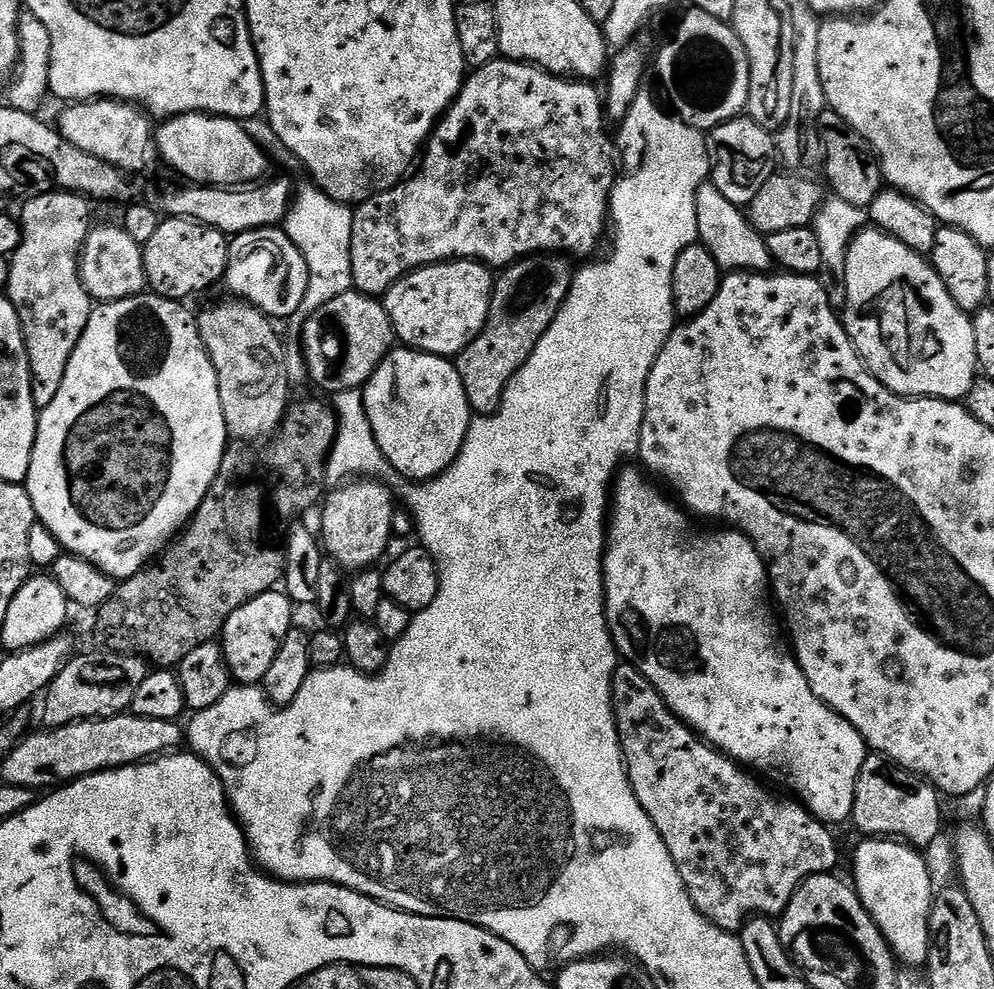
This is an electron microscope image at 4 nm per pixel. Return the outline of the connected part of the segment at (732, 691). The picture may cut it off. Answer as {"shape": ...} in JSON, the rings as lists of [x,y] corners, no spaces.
{"shape":[[[625,467],[614,481],[614,503],[610,508],[610,523],[606,528],[604,546],[604,612],[608,616],[608,629],[612,635],[612,641],[616,644],[617,653],[627,663],[633,664],[652,683],[661,698],[668,704],[668,708],[679,720],[683,720],[697,737],[703,738],[717,752],[723,752],[737,764],[747,766],[749,769],[781,768],[788,775],[793,790],[800,795],[799,803],[807,808],[816,819],[824,821],[829,826],[837,826],[836,824],[842,823],[843,820],[845,823],[851,817],[858,774],[870,755],[870,749],[864,743],[862,734],[858,734],[858,730],[854,730],[854,726],[850,726],[846,718],[839,716],[833,708],[826,707],[818,699],[806,674],[800,668],[800,663],[796,661],[795,655],[786,647],[785,641],[784,644],[780,641],[776,620],[772,617],[771,610],[768,609],[770,581],[764,559],[760,557],[758,550],[750,542],[750,538],[743,536],[740,532],[735,530],[703,532],[702,529],[695,528],[691,524],[693,521],[686,515],[685,509],[679,503],[671,504],[651,484],[653,481],[639,467],[636,467],[637,469],[627,468]]]}

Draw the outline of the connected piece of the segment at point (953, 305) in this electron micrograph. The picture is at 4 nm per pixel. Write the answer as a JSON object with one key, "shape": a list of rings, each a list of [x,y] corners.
{"shape":[[[875,226],[865,227],[853,238],[846,258],[846,302],[842,323],[852,345],[872,375],[898,396],[960,402],[978,379],[972,316],[963,312],[921,253],[910,250]]]}

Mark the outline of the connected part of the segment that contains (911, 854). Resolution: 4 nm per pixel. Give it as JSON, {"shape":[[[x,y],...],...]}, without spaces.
{"shape":[[[864,838],[852,856],[851,883],[860,896],[862,906],[872,915],[872,920],[884,936],[884,941],[892,949],[893,956],[901,965],[920,970],[928,963],[928,951],[932,945],[930,938],[930,910],[932,909],[932,876],[928,864],[921,853],[912,845],[891,838]]]}

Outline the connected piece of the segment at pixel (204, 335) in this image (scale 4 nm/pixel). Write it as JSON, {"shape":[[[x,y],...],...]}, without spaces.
{"shape":[[[227,298],[221,304],[212,304],[204,313],[199,313],[196,316],[196,325],[200,331],[200,337],[204,343],[204,348],[208,351],[208,357],[210,362],[214,366],[214,374],[218,374],[218,394],[222,398],[222,414],[226,418],[226,426],[228,427],[228,435],[233,441],[239,442],[244,446],[255,445],[255,440],[260,440],[259,442],[267,441],[273,434],[275,434],[276,429],[280,427],[280,424],[284,420],[284,414],[288,410],[288,405],[290,403],[290,397],[288,397],[288,392],[290,392],[290,385],[286,376],[286,369],[283,365],[284,356],[284,345],[282,343],[282,336],[276,333],[276,328],[271,324],[269,317],[257,310],[253,304],[249,304],[247,300],[241,300],[239,298]]]}

